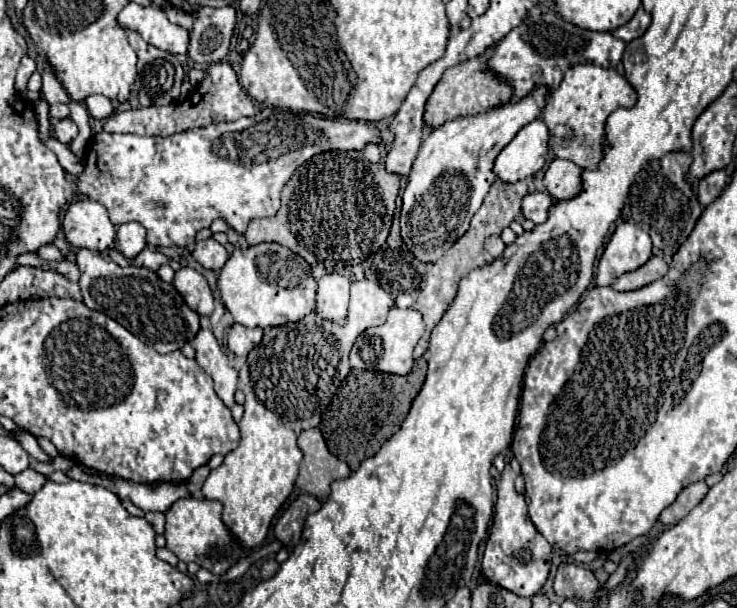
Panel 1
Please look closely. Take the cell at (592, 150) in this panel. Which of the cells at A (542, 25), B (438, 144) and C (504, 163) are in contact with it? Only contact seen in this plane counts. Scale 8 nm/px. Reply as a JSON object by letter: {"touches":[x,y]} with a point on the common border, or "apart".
{"A":{"touches":[576,65]},"B":{"touches":[544,106]},"C":{"touches":[547,131]}}

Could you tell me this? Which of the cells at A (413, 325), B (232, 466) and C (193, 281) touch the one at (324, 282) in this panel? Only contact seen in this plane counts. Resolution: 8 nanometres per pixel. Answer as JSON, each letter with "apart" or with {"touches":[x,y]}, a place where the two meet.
{"A":"apart","B":{"touches":[345,311]},"C":"apart"}

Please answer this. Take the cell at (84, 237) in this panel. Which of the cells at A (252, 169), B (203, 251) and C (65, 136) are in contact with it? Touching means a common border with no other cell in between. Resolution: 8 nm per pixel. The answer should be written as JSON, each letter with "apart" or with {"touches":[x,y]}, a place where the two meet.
{"A":{"touches":[102,205]},"B":"apart","C":"apart"}

